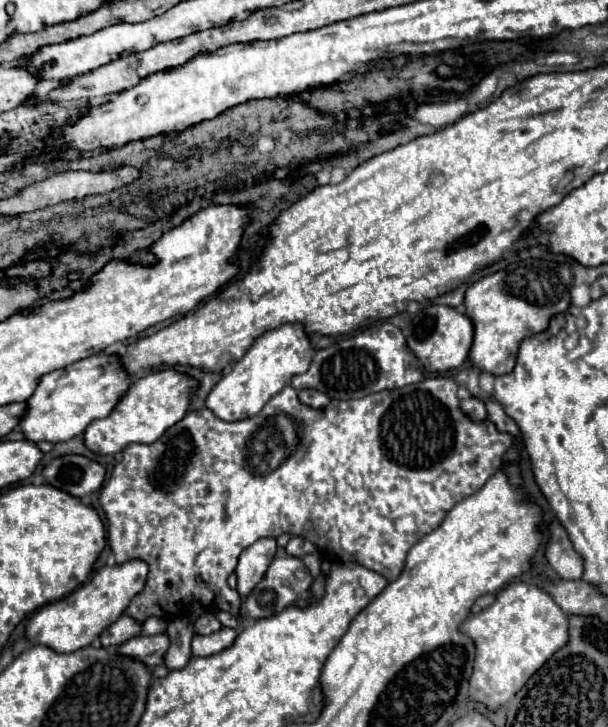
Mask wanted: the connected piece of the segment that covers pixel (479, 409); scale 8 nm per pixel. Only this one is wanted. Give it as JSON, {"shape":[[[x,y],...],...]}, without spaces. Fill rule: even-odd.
{"shape":[[[469,397],[469,399],[463,399],[461,401],[461,409],[471,415],[473,421],[483,421],[487,417],[487,411],[485,411],[485,403],[477,397]]]}

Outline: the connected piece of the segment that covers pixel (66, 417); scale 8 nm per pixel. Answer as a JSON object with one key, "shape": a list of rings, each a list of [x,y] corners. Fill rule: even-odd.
{"shape":[[[95,353],[63,369],[51,371],[41,379],[37,391],[29,397],[27,413],[21,419],[21,431],[33,443],[43,439],[59,443],[83,435],[91,421],[107,417],[113,411],[131,383],[133,377],[125,371],[117,353]]]}

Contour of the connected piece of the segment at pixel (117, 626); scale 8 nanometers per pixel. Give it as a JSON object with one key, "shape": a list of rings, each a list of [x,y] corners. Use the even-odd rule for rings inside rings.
{"shape":[[[121,615],[113,625],[109,625],[103,633],[101,633],[101,647],[109,649],[109,647],[117,647],[133,637],[137,637],[141,631],[139,623],[133,621],[127,615]]]}

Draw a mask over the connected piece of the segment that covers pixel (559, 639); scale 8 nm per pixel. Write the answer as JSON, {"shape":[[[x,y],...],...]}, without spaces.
{"shape":[[[509,583],[499,591],[491,607],[467,617],[459,631],[475,641],[477,651],[473,675],[469,677],[469,697],[489,711],[499,711],[567,643],[567,615],[537,585]]]}

